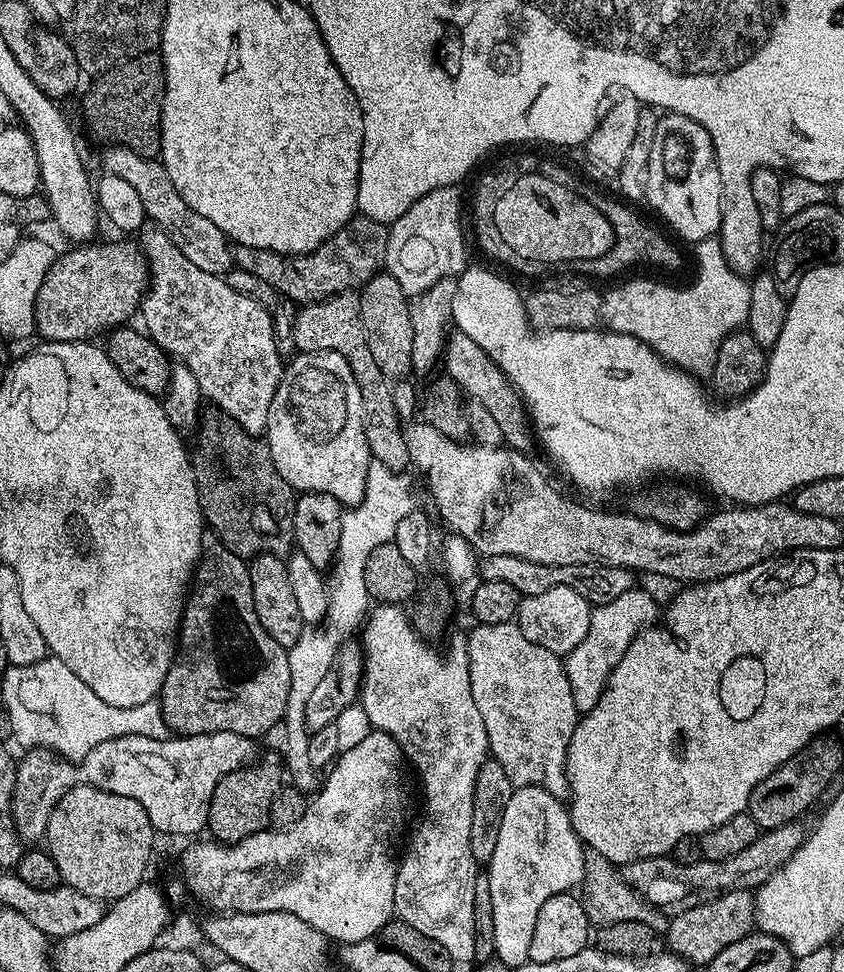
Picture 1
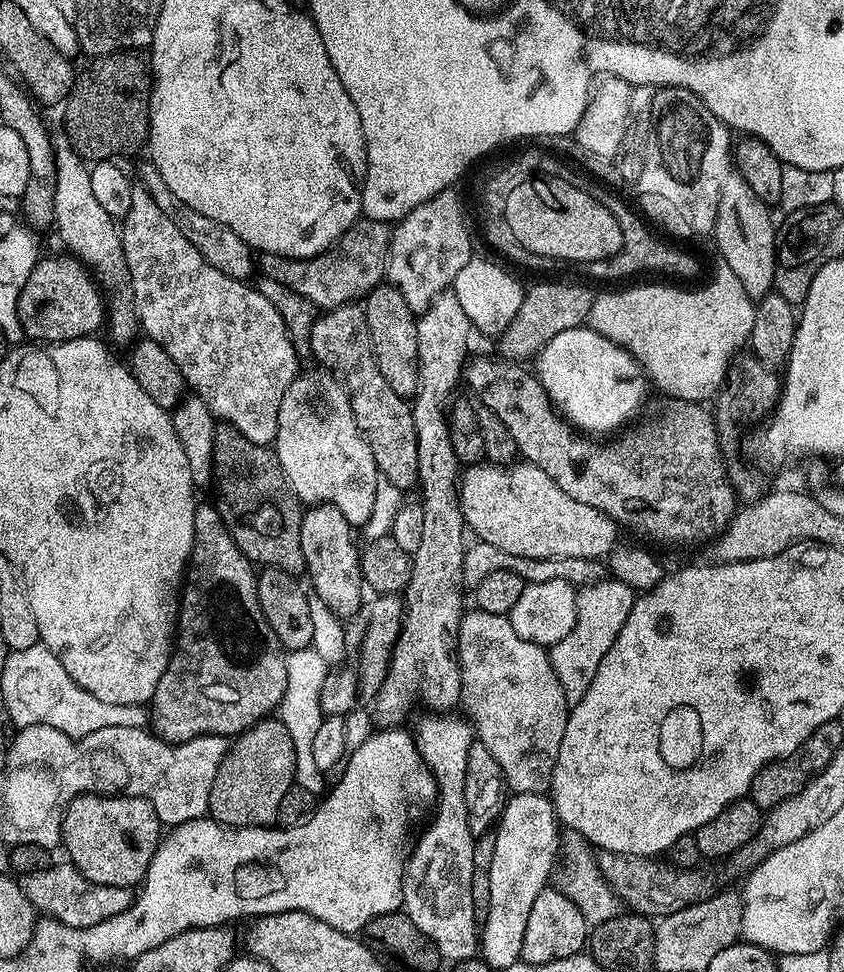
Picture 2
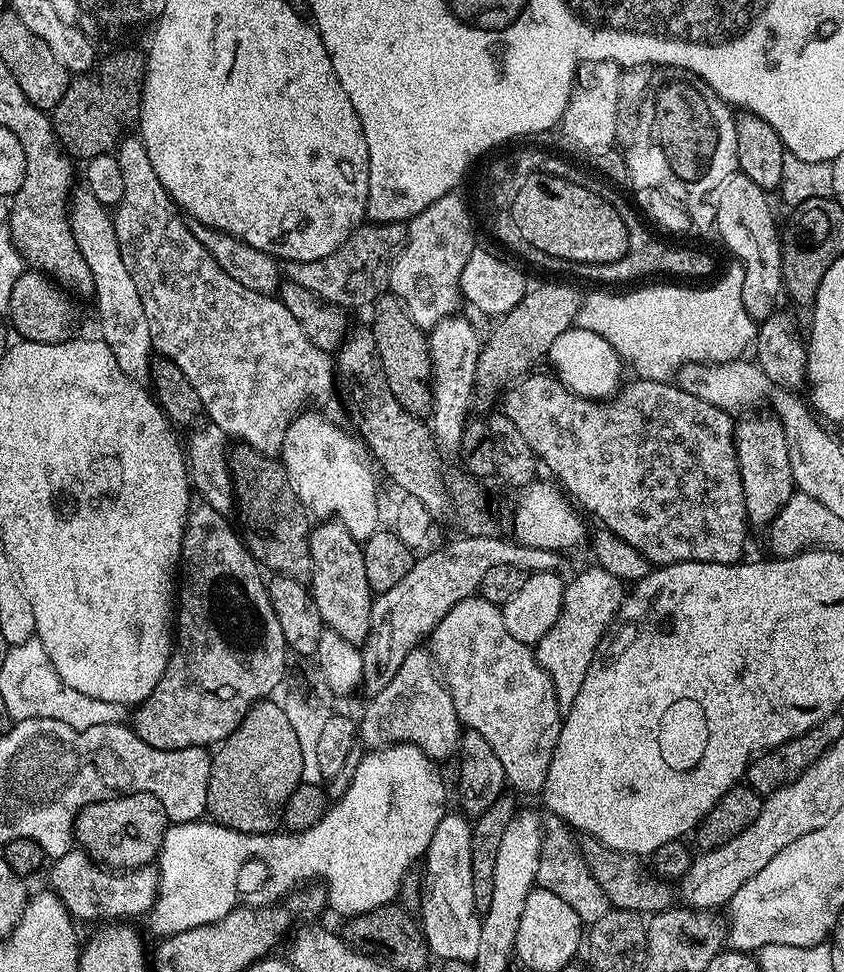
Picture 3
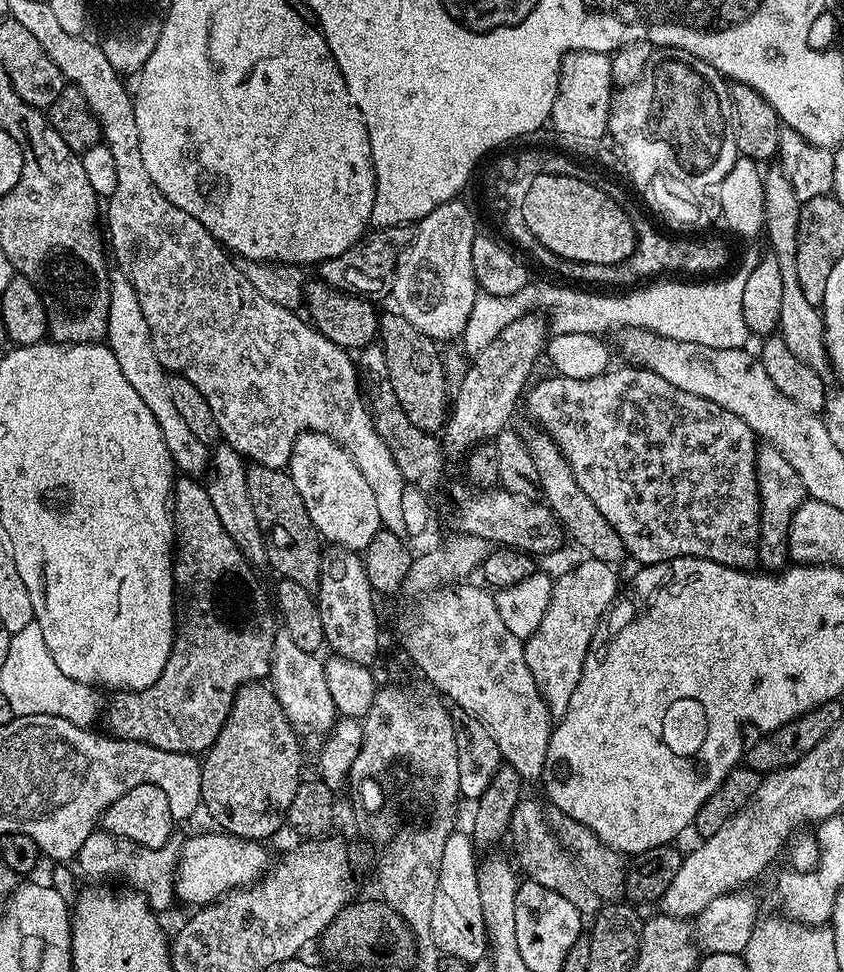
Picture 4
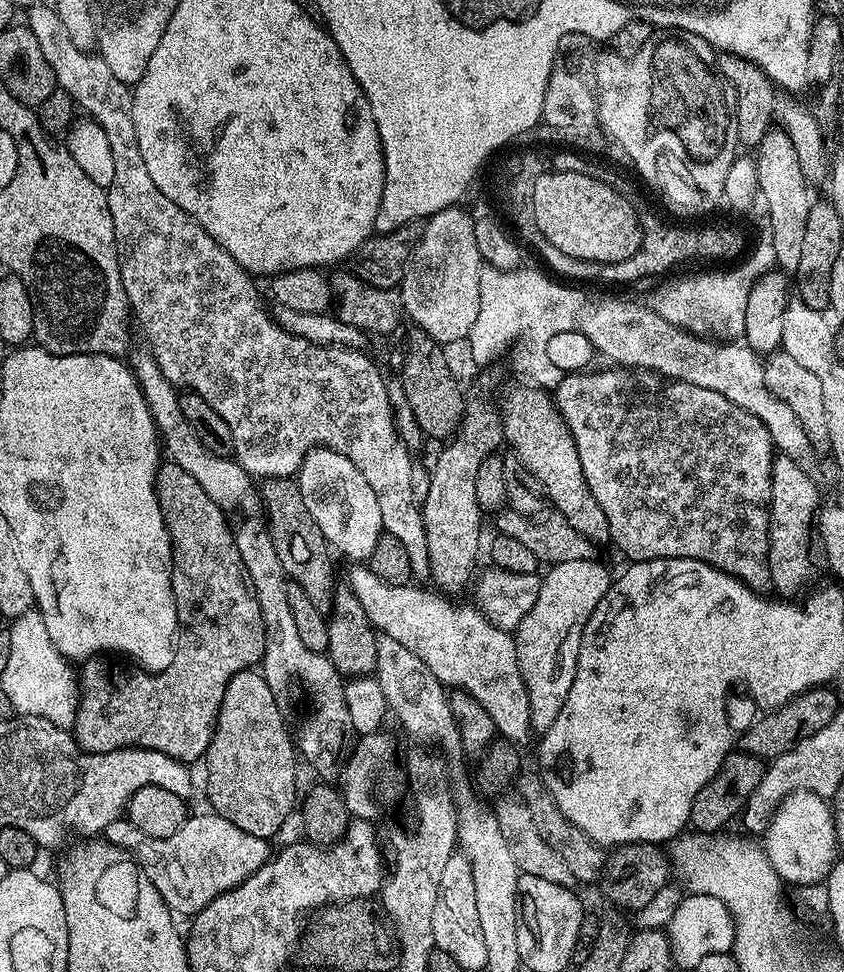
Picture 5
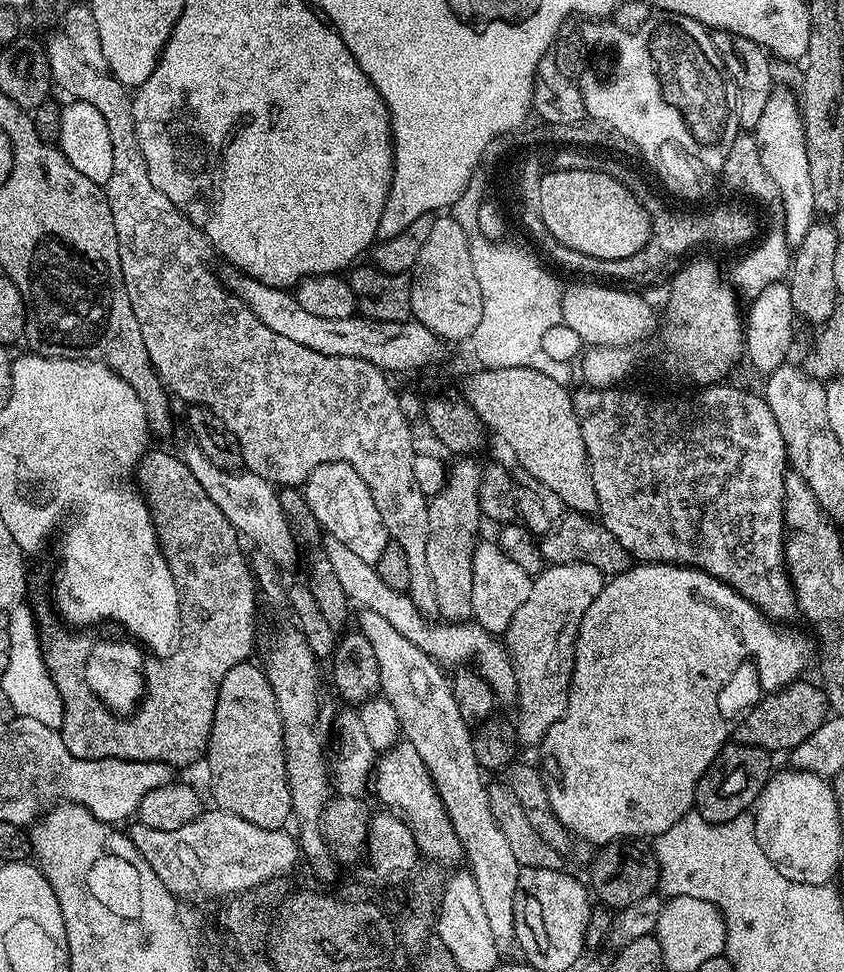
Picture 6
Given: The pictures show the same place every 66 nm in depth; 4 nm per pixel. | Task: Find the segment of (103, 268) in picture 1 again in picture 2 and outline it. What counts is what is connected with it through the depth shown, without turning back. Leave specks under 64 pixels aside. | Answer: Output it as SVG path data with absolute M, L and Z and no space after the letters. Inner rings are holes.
M71 254L63 255L41 258L22 288L18 316L29 341L61 344L64 340L99 333L105 323L106 296L101 285L81 260Z

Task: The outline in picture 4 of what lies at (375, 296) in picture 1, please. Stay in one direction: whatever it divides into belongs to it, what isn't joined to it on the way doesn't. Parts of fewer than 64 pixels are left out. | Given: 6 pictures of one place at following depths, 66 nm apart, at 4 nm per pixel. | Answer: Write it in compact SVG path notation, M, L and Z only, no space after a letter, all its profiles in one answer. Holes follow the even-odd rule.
M391 310L379 317L378 340L384 343L384 368L388 371L387 383L401 404L406 417L414 426L433 434L443 429L450 415L450 388L444 377L444 360L440 357L441 345L431 340L418 326L413 326L399 311Z

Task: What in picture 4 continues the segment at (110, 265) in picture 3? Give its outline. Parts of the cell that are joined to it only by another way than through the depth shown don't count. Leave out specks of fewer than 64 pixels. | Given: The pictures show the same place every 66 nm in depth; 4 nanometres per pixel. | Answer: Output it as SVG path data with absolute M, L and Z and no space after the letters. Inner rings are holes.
M119 270L113 271L110 276L110 310L106 343L114 358L118 358L118 366L126 382L134 386L138 398L142 398L150 414L154 414L154 422L158 422L162 438L166 438L166 450L170 450L173 464L181 473L193 478L203 477L210 468L209 445L198 442L190 426L186 426L182 414L174 410L166 369L162 362L158 362L158 354L154 354L154 342L150 338L150 326L146 326L146 314L142 314L142 306L138 303L138 294L134 294L134 286L130 286L124 273Z

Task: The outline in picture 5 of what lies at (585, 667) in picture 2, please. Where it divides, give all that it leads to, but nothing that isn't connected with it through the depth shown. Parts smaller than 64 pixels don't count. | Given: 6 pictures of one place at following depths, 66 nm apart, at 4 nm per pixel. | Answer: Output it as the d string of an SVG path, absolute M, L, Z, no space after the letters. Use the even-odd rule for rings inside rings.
M593 558L551 565L548 573L543 573L537 602L514 631L518 670L522 670L522 682L526 682L530 718L537 733L544 733L558 718L570 694L570 686L574 686L578 650L586 622L608 593L610 575L598 561Z

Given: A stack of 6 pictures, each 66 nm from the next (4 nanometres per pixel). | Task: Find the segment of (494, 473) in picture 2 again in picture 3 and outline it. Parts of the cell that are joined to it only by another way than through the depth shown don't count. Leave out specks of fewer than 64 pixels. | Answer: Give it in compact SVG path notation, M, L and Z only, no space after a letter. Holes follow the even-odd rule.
M540 478L517 495L520 497L516 500L516 513L512 516L511 535L518 544L564 554L567 548L576 548L583 540L585 543L590 528L584 525L585 517L578 511L577 505L555 483L552 484Z

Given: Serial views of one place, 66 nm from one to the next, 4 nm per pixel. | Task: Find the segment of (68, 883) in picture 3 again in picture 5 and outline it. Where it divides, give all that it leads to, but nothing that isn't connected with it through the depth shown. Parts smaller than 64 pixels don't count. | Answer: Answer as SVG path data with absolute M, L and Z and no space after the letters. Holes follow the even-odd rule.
M211 810L205 812L205 816L189 815L183 826L170 834L170 838L150 838L127 818L110 822L102 833L107 843L131 852L143 879L152 883L154 890L162 896L162 902L166 902L177 917L195 916L211 900L250 878L250 874L257 872L270 858L268 840L246 834L246 830L238 830L234 822Z

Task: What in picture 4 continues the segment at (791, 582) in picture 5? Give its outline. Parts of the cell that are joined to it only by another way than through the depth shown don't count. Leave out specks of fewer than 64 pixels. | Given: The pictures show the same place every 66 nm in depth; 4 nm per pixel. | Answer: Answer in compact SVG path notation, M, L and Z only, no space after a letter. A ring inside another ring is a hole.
M765 442L761 443L756 450L756 481L758 482L758 494L760 495L760 537L758 538L758 564L761 569L775 574L785 567L786 561L789 559L788 531L790 530L790 522L792 521L793 514L795 514L795 512L798 510L798 506L804 503L806 493L804 487L802 486L802 478L798 478L798 474L794 470L794 466L790 466L790 462L786 462L786 458L782 458L782 454L772 444Z

